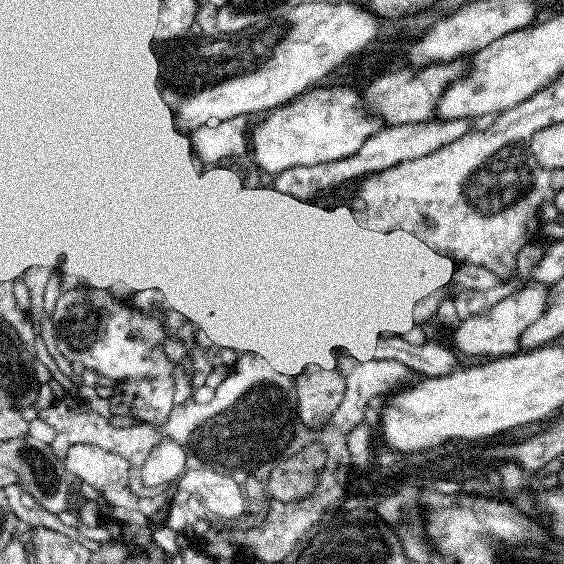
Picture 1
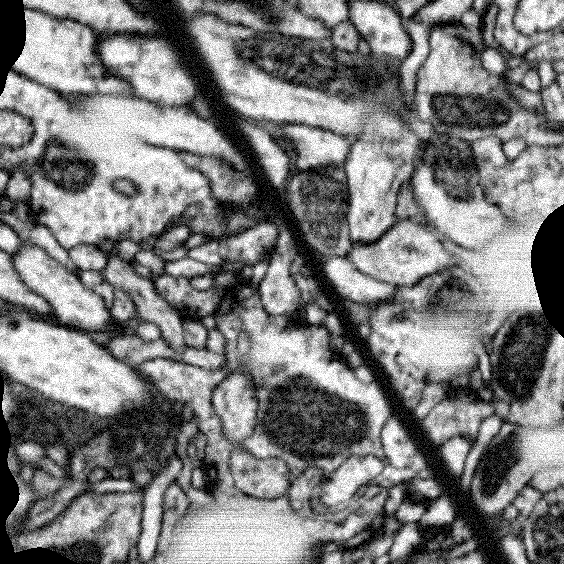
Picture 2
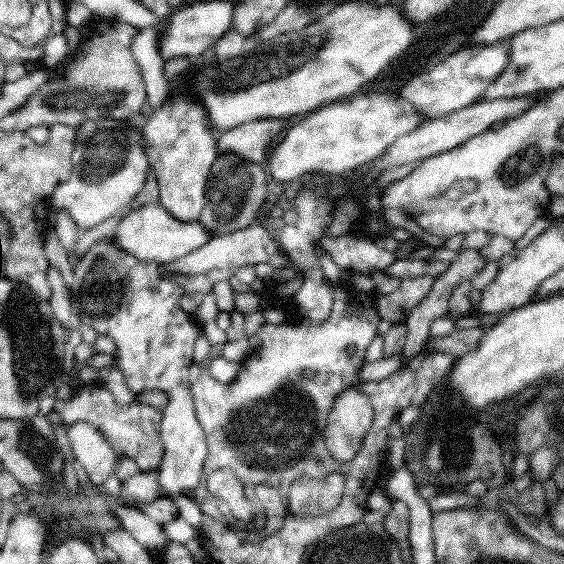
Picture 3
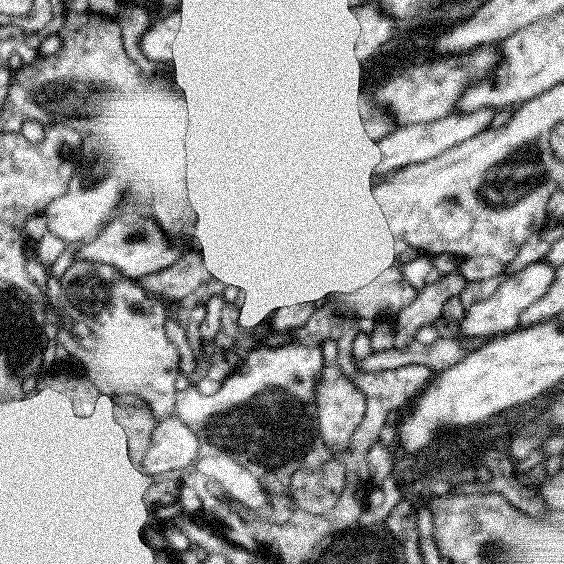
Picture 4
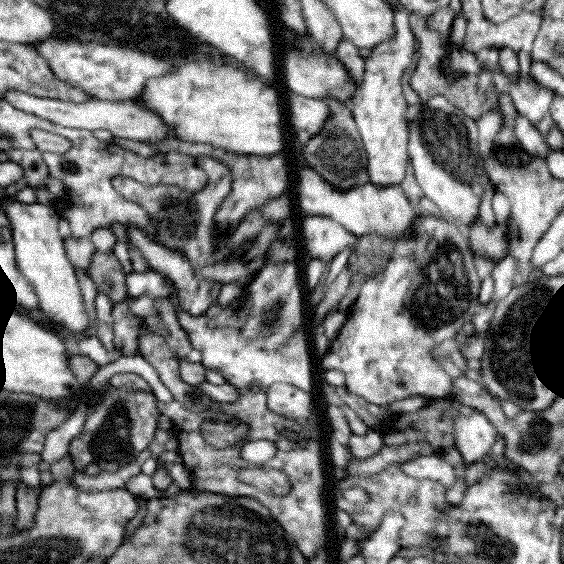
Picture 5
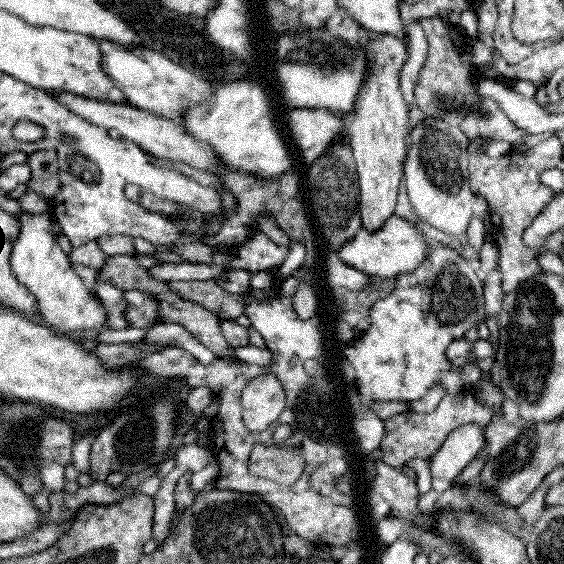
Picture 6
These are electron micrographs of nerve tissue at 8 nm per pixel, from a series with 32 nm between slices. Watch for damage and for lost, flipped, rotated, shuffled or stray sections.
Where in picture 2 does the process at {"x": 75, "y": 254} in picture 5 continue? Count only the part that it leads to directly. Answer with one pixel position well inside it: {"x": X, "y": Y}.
{"x": 87, "y": 258}

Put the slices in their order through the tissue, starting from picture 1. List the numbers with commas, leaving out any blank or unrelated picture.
1, 4, 2, 3, 6, 5

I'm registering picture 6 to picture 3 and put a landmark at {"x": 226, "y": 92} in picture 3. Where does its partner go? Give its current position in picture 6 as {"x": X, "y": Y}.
{"x": 344, "y": 72}

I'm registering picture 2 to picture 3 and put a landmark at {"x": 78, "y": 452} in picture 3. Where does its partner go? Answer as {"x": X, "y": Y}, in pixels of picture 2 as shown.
{"x": 460, "y": 464}

